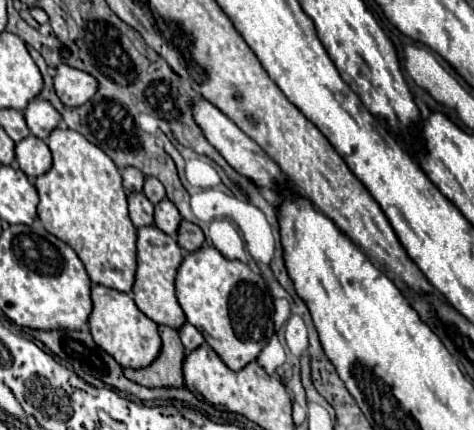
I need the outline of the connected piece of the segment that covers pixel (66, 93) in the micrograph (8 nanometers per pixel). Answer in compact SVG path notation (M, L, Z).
M62 63L58 65L54 75L54 89L64 105L78 107L84 105L96 93L98 81L90 73L84 73Z

